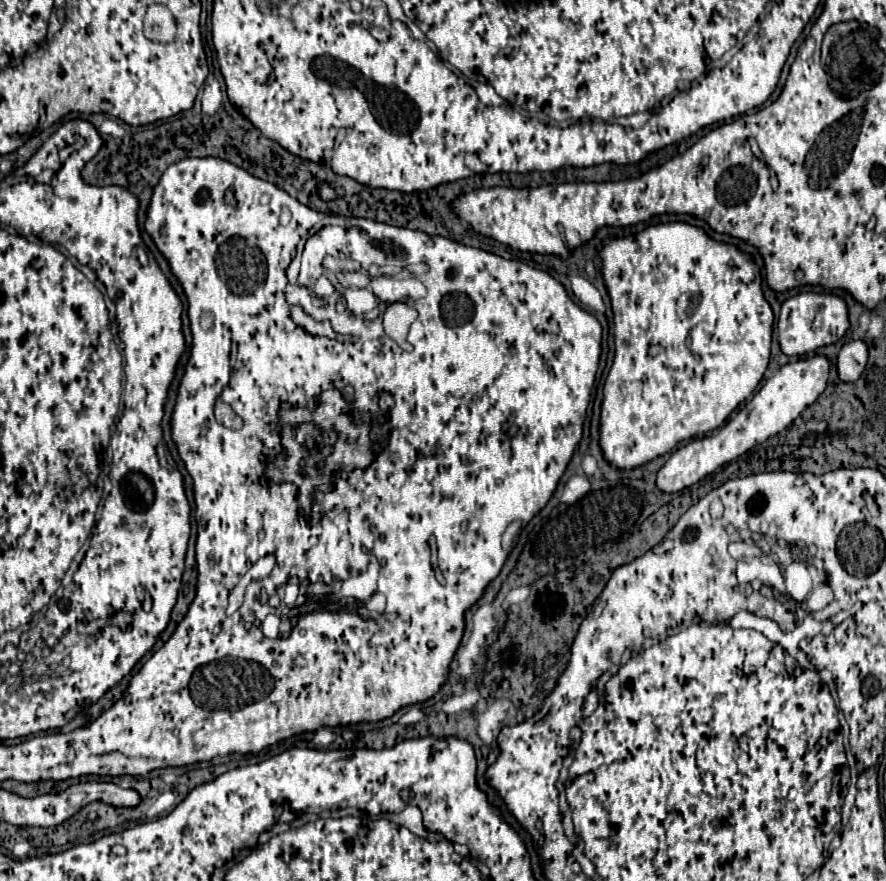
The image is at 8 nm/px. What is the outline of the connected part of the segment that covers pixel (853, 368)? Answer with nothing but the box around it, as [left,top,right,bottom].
[837,340,868,382]

